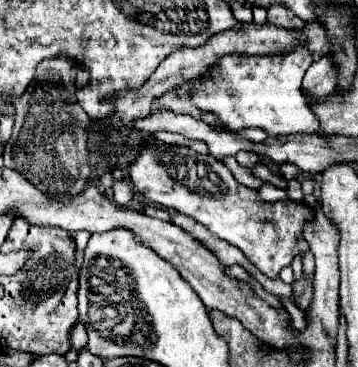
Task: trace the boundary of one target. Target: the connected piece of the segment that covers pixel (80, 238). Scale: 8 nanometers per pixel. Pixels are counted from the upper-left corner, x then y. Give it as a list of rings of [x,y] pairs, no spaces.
[[[85,230],[75,232],[74,239],[76,243],[76,254],[75,254],[75,269],[79,271],[83,264],[84,250],[87,246],[87,242],[91,234]]]

